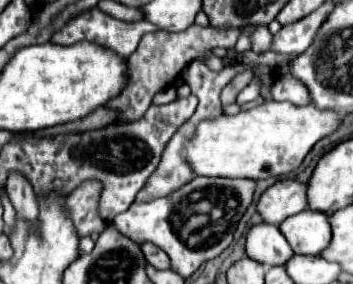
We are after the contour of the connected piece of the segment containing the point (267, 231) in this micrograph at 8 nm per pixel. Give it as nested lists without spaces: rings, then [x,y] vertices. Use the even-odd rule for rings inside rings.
[[[269,223],[253,225],[247,231],[245,253],[249,259],[263,263],[267,267],[285,265],[293,257],[293,249],[291,245],[287,245],[287,239],[275,225]]]

